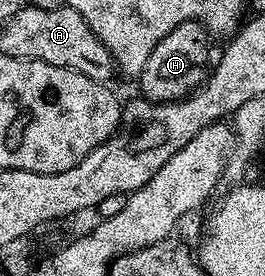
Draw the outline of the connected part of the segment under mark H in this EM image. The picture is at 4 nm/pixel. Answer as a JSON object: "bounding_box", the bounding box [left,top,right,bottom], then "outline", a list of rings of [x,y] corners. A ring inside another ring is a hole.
{"bounding_box":[140,22,211,102],"outline":[[[185,22],[172,28],[172,32],[160,39],[156,48],[152,48],[148,64],[144,64],[140,75],[141,97],[148,98],[151,102],[175,102],[177,98],[184,98],[203,85],[208,77],[208,63],[211,61],[206,38],[208,39],[208,31],[200,22]]]}

